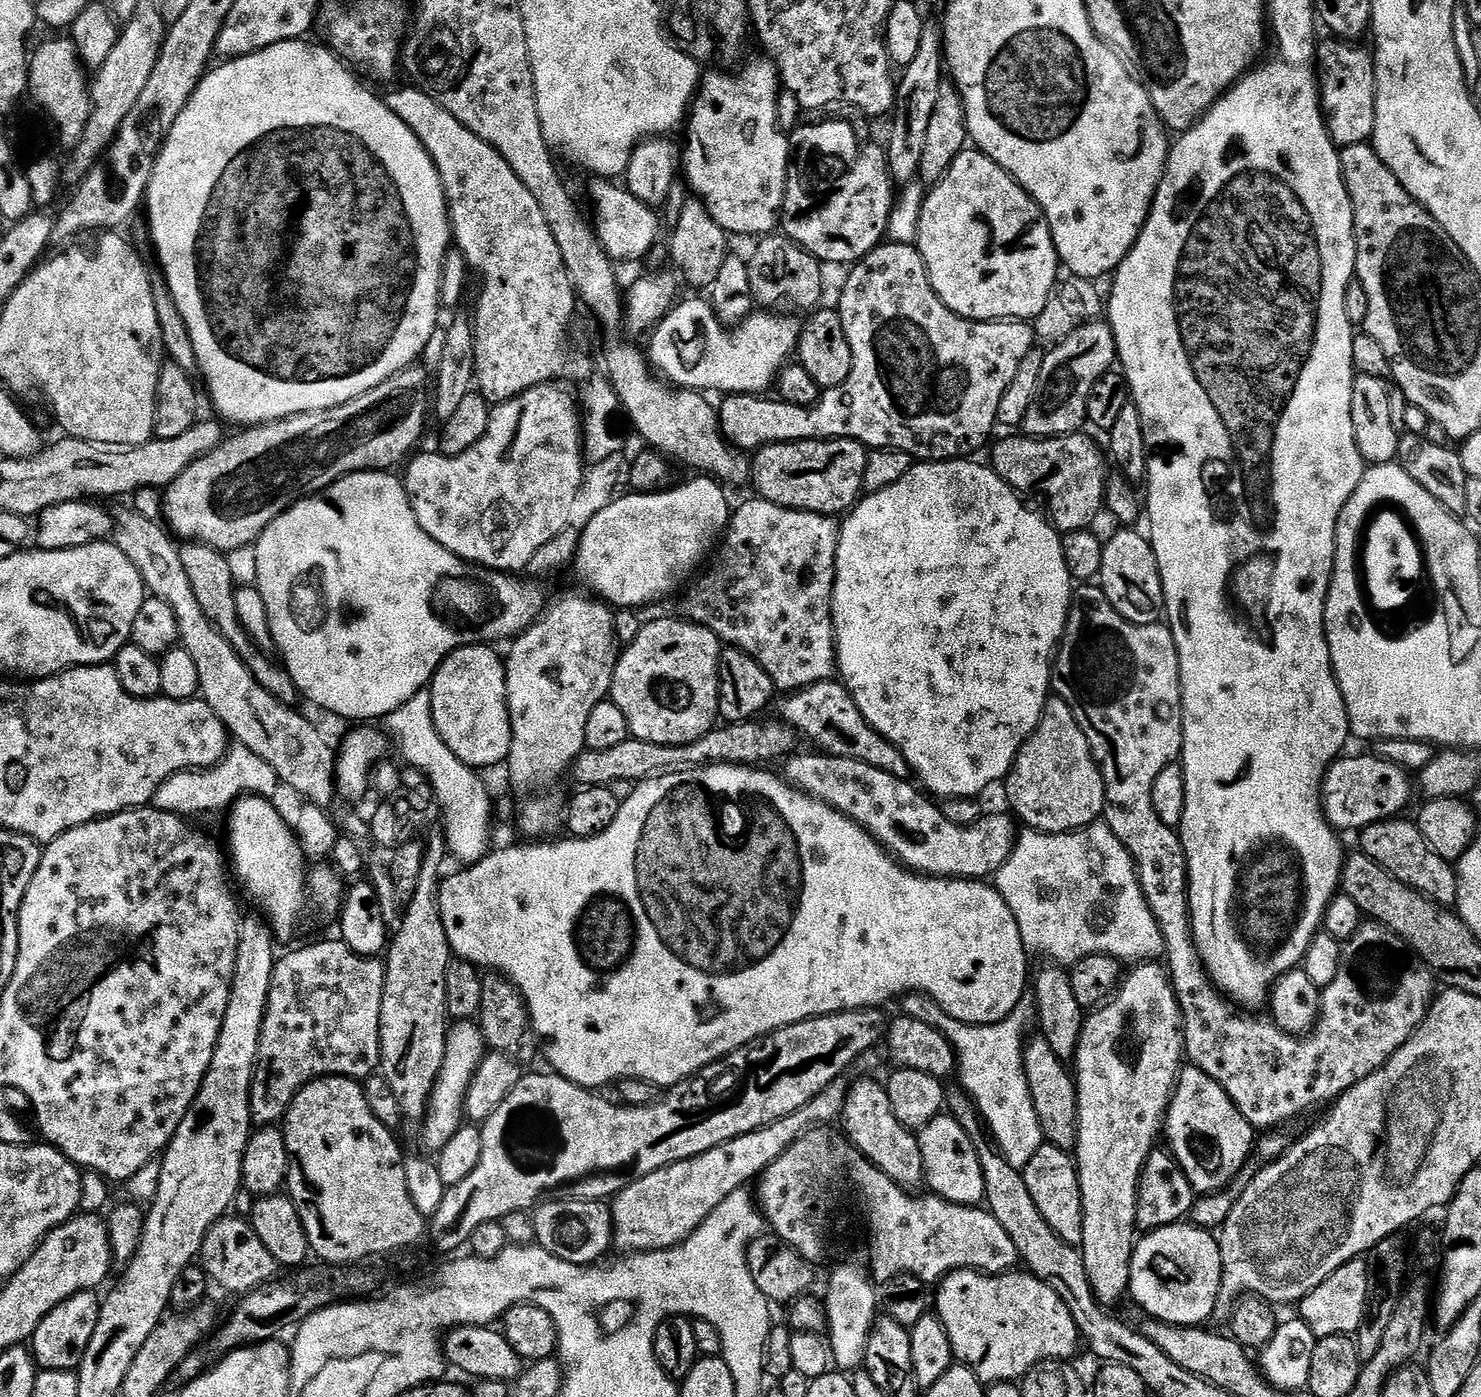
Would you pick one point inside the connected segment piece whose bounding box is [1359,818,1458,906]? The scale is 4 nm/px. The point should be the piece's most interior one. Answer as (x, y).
(1397, 845)

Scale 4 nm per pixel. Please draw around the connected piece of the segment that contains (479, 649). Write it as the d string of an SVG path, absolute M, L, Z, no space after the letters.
M484 642L466 644L456 648L440 664L440 669L432 676L432 721L446 746L464 764L477 770L485 770L491 764L503 765L510 754L512 745L512 723L508 713L508 691L506 690L506 664L495 652L495 647Z

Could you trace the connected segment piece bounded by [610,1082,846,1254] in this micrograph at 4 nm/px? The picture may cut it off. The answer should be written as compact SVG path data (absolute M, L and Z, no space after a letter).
M843 1083L827 1084L806 1106L802 1106L797 1112L791 1112L789 1116L781 1120L775 1120L766 1126L756 1128L750 1134L742 1134L733 1140L727 1140L725 1144L712 1150L706 1150L692 1158L668 1164L665 1168L647 1172L644 1176L636 1176L629 1188L621 1187L617 1191L610 1204L615 1247L624 1248L620 1250L631 1254L633 1252L653 1252L656 1248L673 1248L675 1244L681 1244L730 1193L747 1185L749 1183L747 1180L751 1176L759 1177L763 1174L796 1141L797 1136L817 1126L831 1125L833 1123L831 1120L835 1121L844 1108L845 1091Z

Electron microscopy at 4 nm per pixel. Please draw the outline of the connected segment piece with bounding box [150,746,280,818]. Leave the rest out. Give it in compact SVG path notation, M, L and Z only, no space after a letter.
M232 746L212 768L175 772L173 776L167 776L153 794L150 804L163 812L175 812L178 816L193 818L192 816L200 816L203 812L216 812L219 808L231 809L237 800L245 796L271 798L278 785L280 778L270 762L262 762L254 750Z

